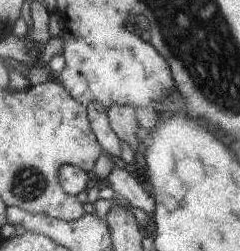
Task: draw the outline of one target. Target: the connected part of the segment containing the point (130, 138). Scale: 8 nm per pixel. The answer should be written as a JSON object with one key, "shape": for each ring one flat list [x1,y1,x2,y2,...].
{"shape":[[111,105,107,109,111,130,136,153,139,146,137,130,140,125,135,117,135,111,131,105]]}

